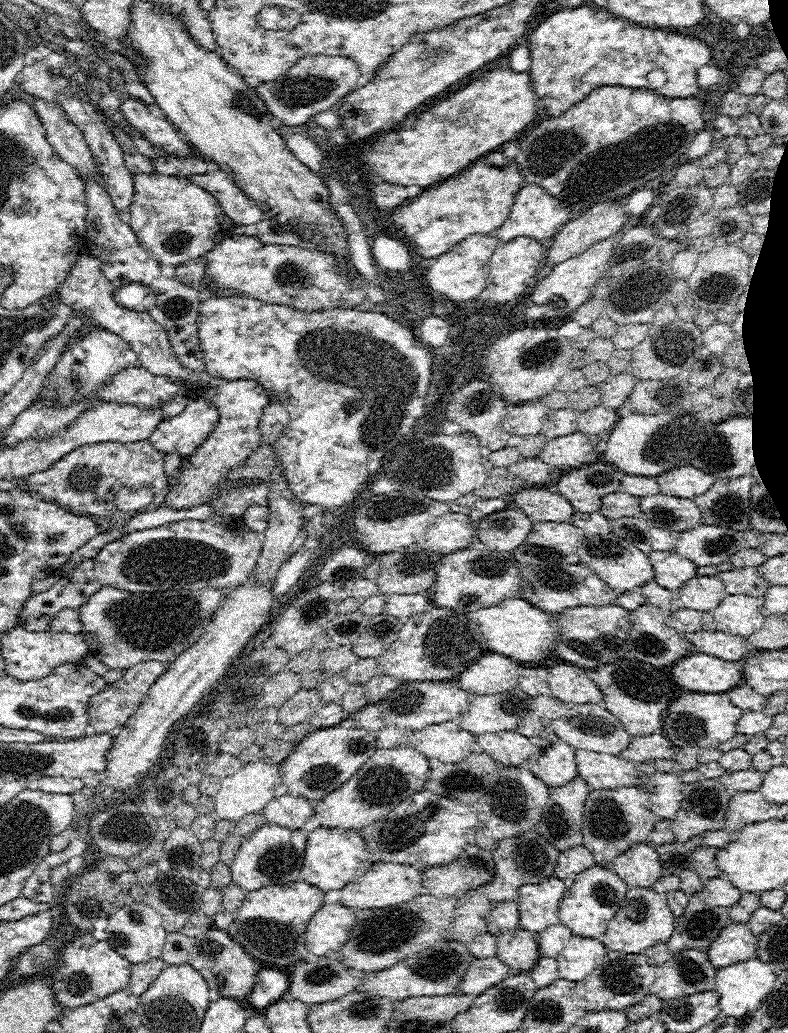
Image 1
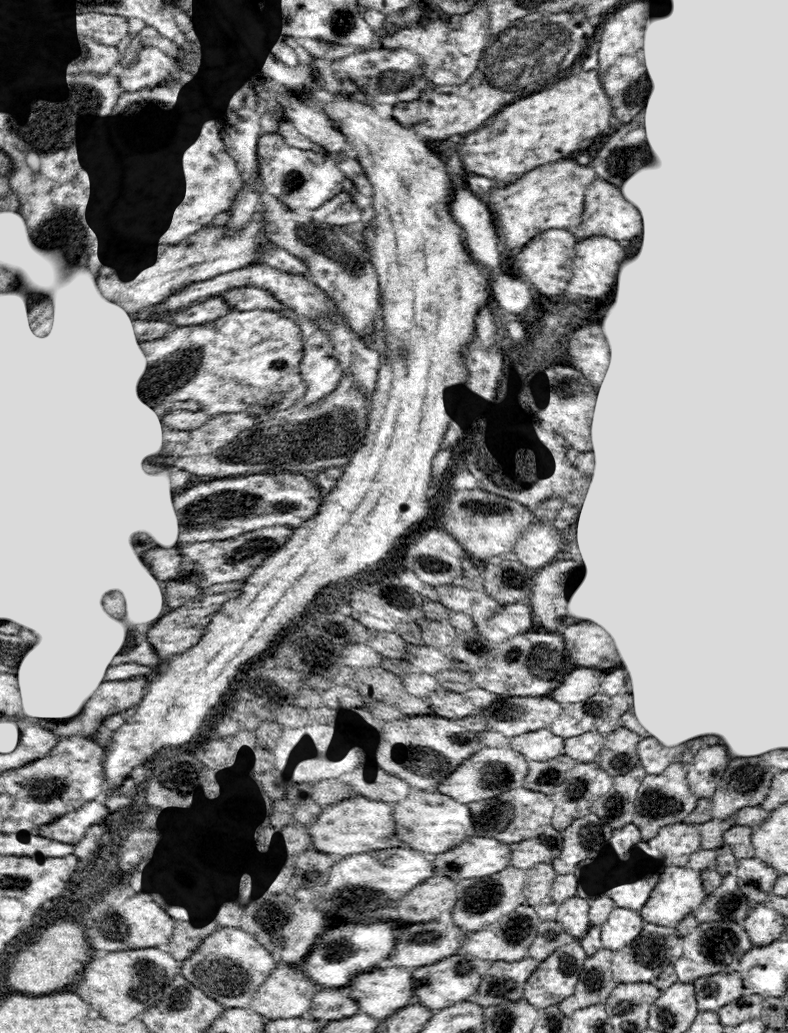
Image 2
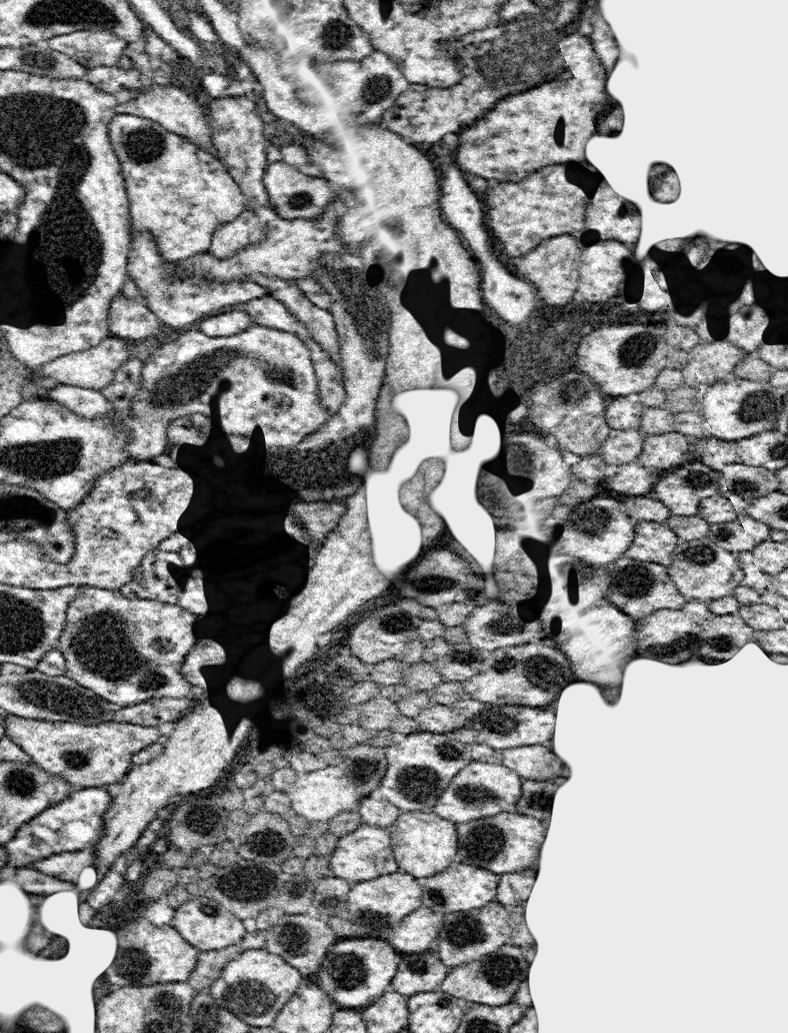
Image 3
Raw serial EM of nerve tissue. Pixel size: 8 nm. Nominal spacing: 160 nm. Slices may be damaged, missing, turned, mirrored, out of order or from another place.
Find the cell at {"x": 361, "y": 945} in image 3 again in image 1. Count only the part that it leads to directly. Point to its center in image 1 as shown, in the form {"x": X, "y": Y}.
{"x": 270, "y": 986}

